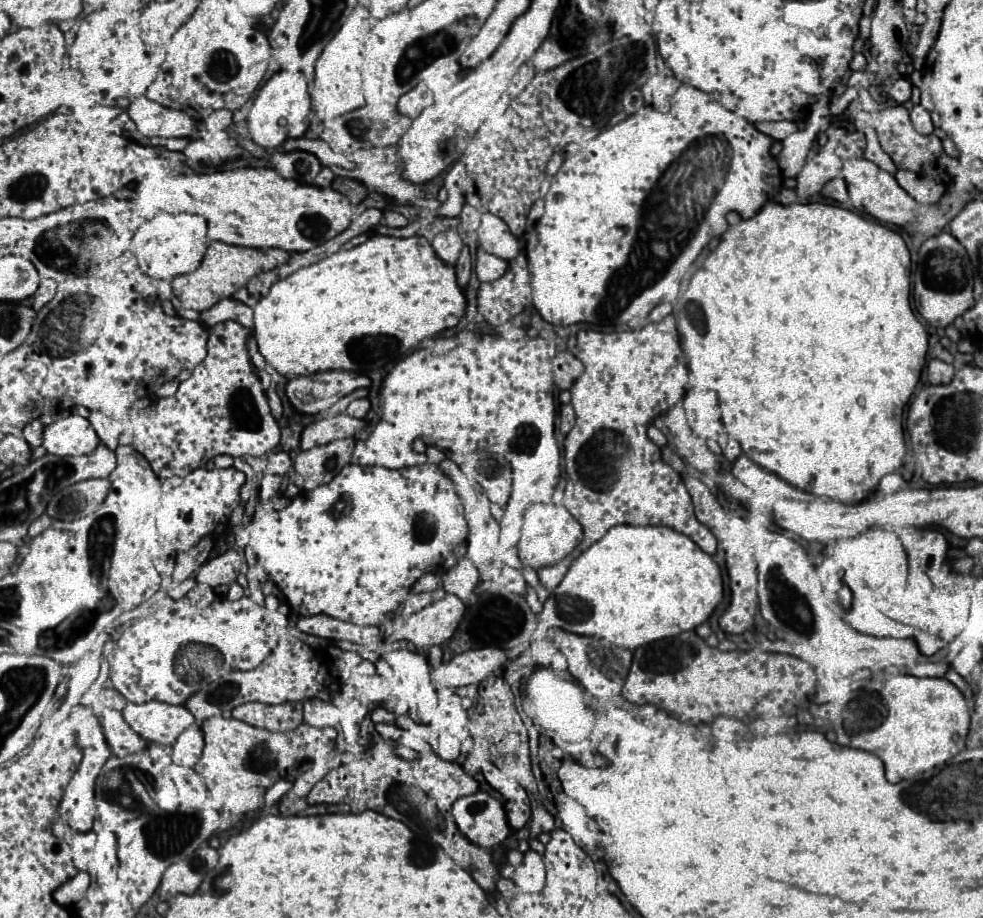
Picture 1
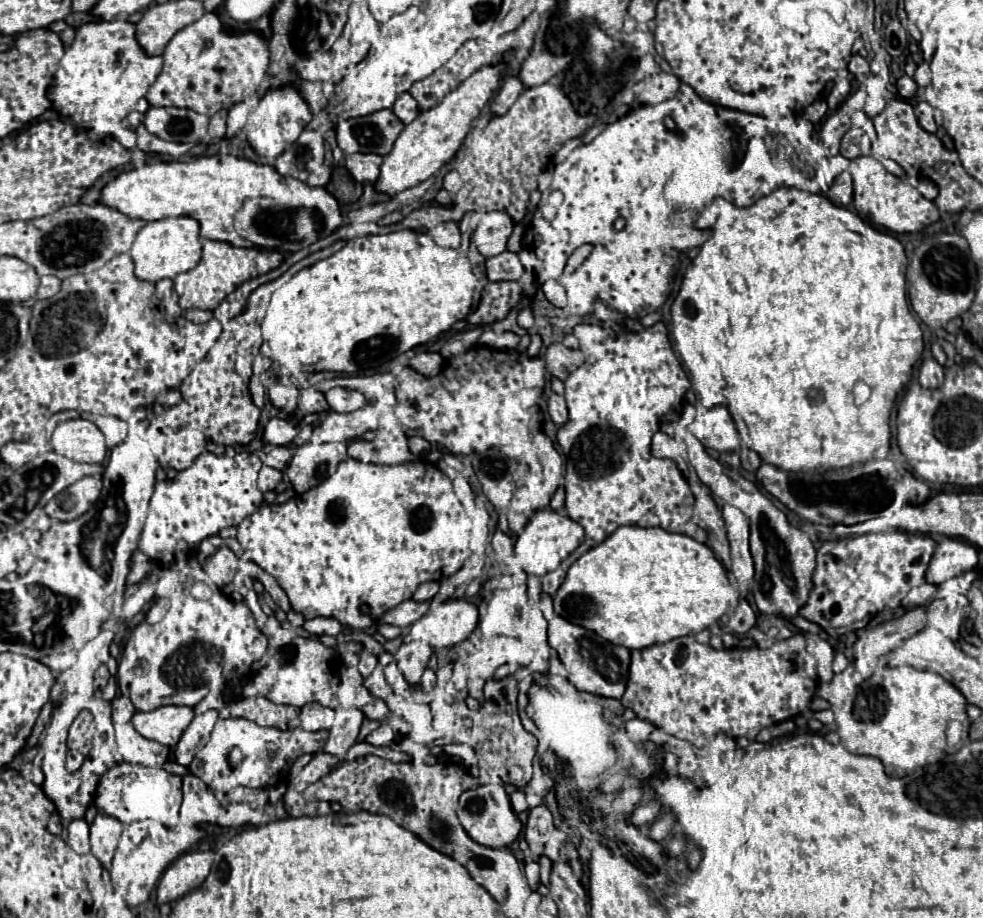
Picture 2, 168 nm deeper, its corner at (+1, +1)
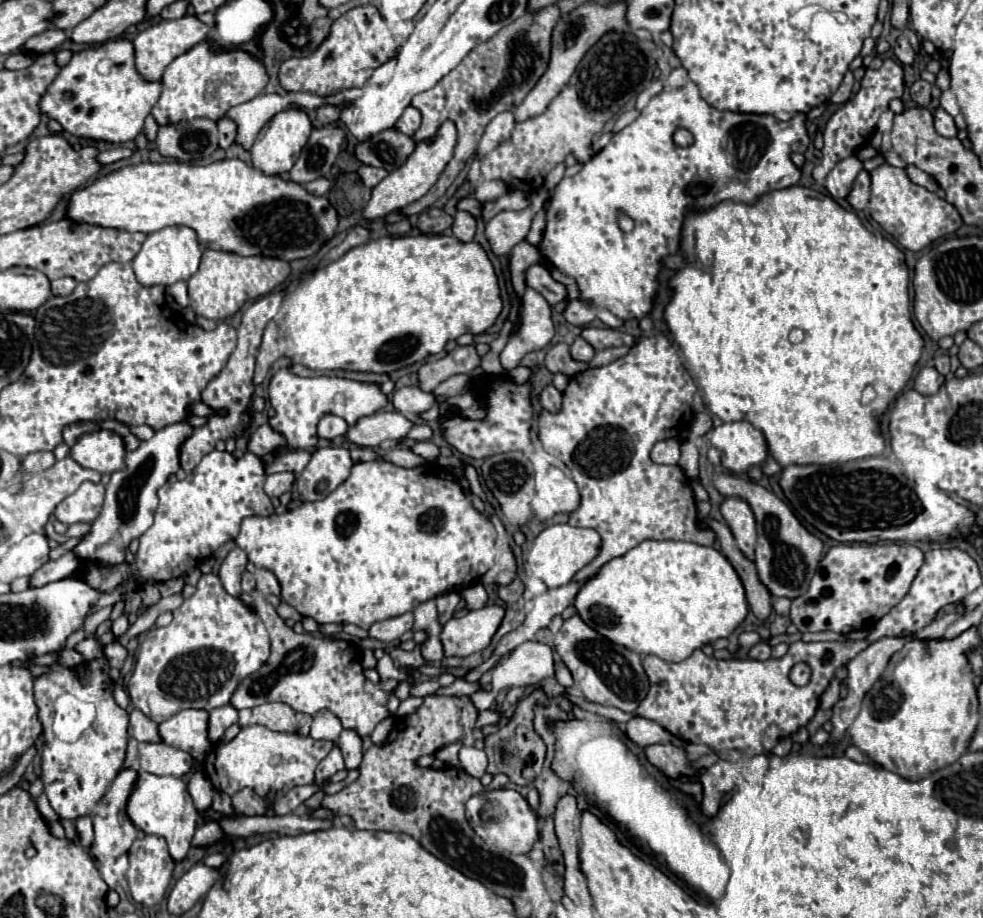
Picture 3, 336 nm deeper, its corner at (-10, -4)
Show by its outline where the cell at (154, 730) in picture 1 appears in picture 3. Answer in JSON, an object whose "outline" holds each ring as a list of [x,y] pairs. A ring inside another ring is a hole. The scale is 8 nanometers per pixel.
{"outline":[[[181,710],[159,724],[159,734],[165,744],[193,752],[193,758],[201,762],[213,748],[207,736],[207,722],[209,714],[205,710]]]}

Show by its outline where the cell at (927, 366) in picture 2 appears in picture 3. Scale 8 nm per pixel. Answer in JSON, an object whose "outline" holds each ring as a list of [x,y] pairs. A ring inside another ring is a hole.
{"outline":[[[923,368],[913,380],[913,388],[919,394],[935,394],[943,386],[945,378],[935,368]]]}

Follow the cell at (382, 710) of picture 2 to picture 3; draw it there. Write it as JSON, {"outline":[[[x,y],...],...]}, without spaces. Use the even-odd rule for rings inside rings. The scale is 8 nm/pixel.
{"outline":[[[263,598],[257,602],[257,612],[271,636],[271,656],[261,670],[241,680],[231,698],[235,708],[241,710],[265,702],[285,702],[293,710],[305,714],[331,710],[343,722],[345,730],[355,730],[361,738],[369,736],[373,728],[387,718],[387,708],[377,704],[363,686],[365,676],[355,644],[341,638],[313,636],[309,632],[297,634]]]}

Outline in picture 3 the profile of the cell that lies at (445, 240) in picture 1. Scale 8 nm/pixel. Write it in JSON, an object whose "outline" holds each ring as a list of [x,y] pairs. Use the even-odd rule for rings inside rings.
{"outline":[[[459,210],[455,214],[455,222],[453,222],[453,236],[461,238],[463,242],[471,242],[475,236],[475,218],[469,212]]]}

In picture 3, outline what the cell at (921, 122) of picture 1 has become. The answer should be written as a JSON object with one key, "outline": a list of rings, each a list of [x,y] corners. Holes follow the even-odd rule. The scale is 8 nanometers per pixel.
{"outline":[[[937,108],[935,112],[935,128],[941,136],[947,136],[947,138],[957,136],[957,126],[953,122],[953,116],[949,116],[943,108]]]}

